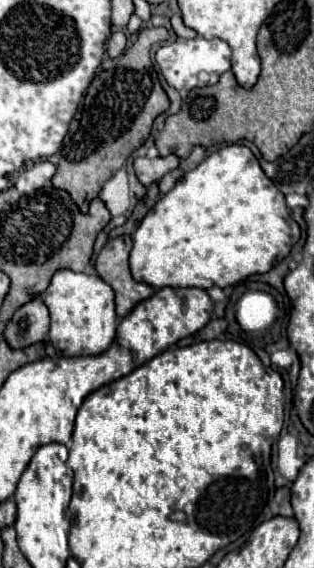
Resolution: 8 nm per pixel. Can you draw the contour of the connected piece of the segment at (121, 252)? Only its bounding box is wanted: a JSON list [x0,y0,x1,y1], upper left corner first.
[96,236,154,318]

